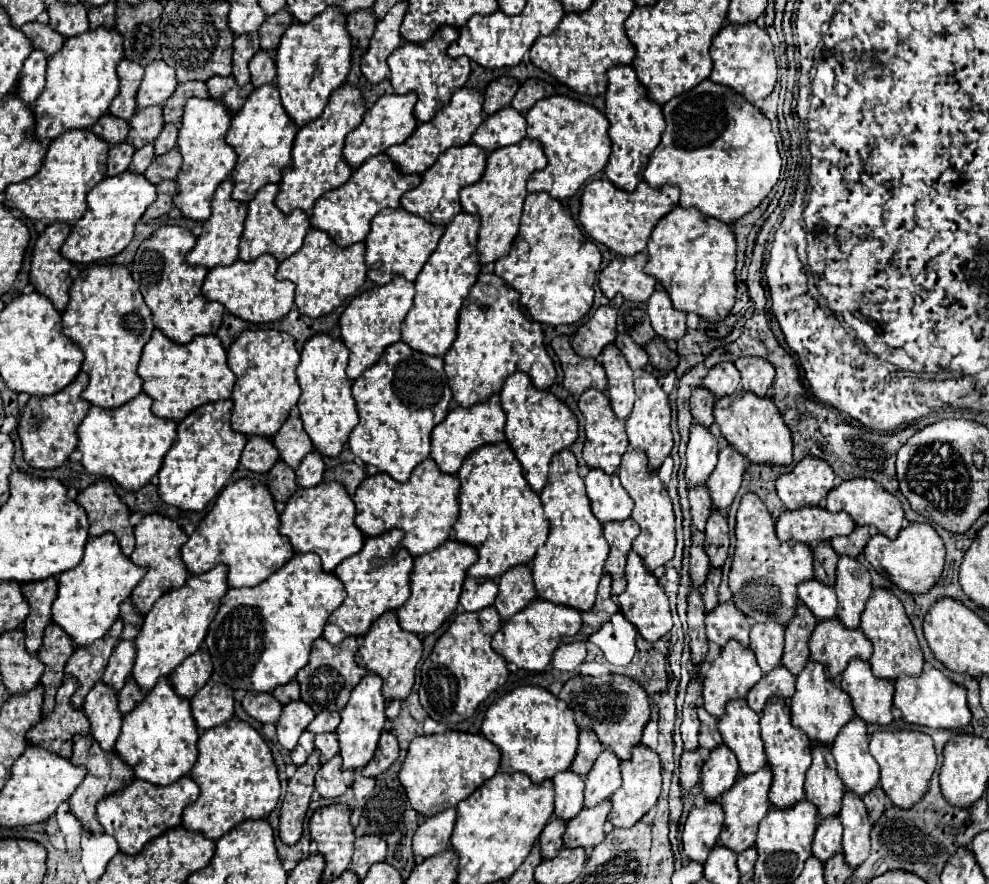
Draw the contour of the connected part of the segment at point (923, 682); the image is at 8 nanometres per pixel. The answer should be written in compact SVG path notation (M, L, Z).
M925 664L919 678L905 676L895 682L895 708L901 710L901 718L909 724L927 726L933 730L961 730L971 722L971 712L967 708L965 688L951 682L943 672Z

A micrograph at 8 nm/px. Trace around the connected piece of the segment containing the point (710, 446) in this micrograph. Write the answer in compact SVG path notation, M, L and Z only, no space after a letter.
M693 424L689 444L685 450L685 456L687 456L687 464L685 464L687 488L701 486L709 480L709 476L717 464L717 454L719 454L719 446L717 446L717 440L711 434L711 430L707 430L699 424Z

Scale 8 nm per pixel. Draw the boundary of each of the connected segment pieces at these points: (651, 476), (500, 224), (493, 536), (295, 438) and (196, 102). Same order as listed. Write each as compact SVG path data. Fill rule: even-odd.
M627 450L621 466L619 466L619 478L631 500L635 502L631 518L639 524L641 532L633 542L633 550L641 556L643 566L653 572L657 566L667 564L673 558L675 552L675 516L673 516L673 504L667 494L667 488L659 480L655 472L649 472L647 468L647 456L639 450Z
M521 140L519 144L511 144L511 148L499 148L499 152L491 152L487 158L487 168L479 182L461 188L459 200L463 206L463 212L477 214L481 218L481 230L479 230L479 264L487 266L505 256L511 248L513 238L519 232L519 220L523 212L523 202L527 196L527 178L535 170L543 170L547 164L547 158L543 154L543 148L535 140Z
M507 442L487 444L479 450L475 450L461 466L457 478L461 482L461 488L459 488L459 516L453 524L455 540L459 540L461 544L473 546L479 552L479 560L467 570L467 576L471 576L471 578L499 578L513 566L529 564L533 560L537 548L543 546L547 540L549 520L547 520L545 510L541 506L539 494L533 492L531 486L527 484L523 470L521 470L521 464L515 458L509 444Z
M291 416L281 426L281 430L273 436L273 446L279 450L281 460L291 468L297 468L301 460L313 450L313 444L307 432L303 430L299 416Z
M189 98L185 104L179 138L177 138L177 150L183 156L183 166L175 178L177 194L173 204L189 220L201 220L201 222L207 220L207 216L211 214L211 200L213 200L215 188L235 168L237 154L225 142L229 122L231 122L231 114L227 114L227 108L223 106L223 102L217 102L213 98L207 98L207 100Z

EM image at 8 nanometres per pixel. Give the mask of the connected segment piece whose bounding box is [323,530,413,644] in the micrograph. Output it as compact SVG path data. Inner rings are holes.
M391 530L375 538L367 538L363 544L363 550L355 556L343 560L335 568L335 576L343 582L347 598L343 604L329 616L329 622L325 626L323 638L337 644L343 638L349 636L365 636L365 632L371 628L371 624L389 610L399 610L407 598L409 598L409 576L413 570L413 558L401 544L403 532ZM381 558L381 564L375 566L373 560Z

